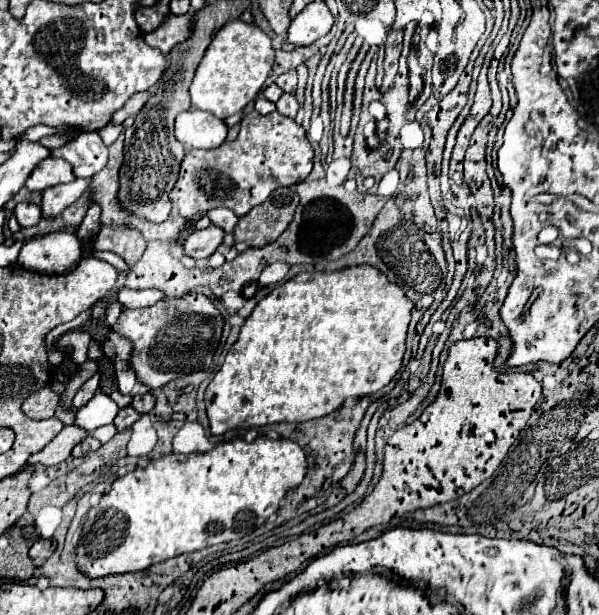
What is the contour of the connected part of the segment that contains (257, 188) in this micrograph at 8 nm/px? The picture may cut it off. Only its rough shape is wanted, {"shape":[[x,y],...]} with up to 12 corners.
{"shape":[[278,111],[186,153],[170,201],[242,217],[304,181],[312,145]]}

